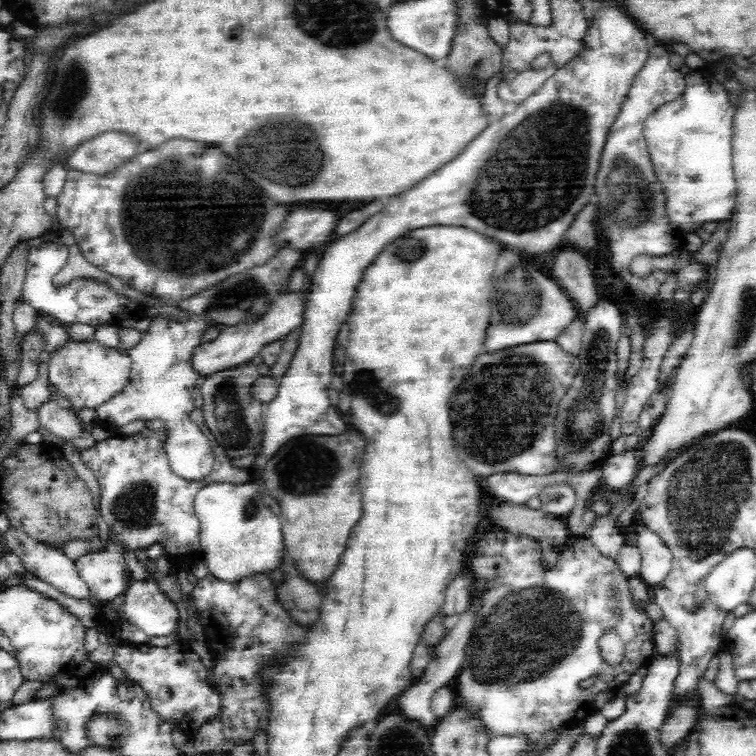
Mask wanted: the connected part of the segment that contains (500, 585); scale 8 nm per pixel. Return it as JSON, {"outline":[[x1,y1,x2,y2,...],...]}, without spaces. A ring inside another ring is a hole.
{"outline":[[496,528,494,531,482,533,479,535,479,544,470,556,470,570,472,575,472,592,473,594,481,594,481,610,474,618,474,632,470,636,470,642,465,648,466,656,462,662,458,676,458,685,454,688,455,692,460,694,462,699,466,699,472,707,472,711,476,711,480,715,480,721,486,726,486,730,490,730,490,734,494,735,515,735,527,734,535,735,542,734,547,731,558,729,562,726,569,726,574,722,579,722,592,715,595,711,594,698,598,692,614,691,620,693,624,682,628,682,628,678,640,668,640,666,647,666,651,663,651,659,656,656,654,648,654,622,648,617,647,613,639,610,633,604,632,593,628,587,628,576,620,570,617,562,612,557,604,557,595,544,590,539,580,538,575,539,570,546,558,550,558,557,556,565,551,569,544,569,542,567,542,550,541,544,536,540,529,538,526,534,514,535,508,531],[614,610,620,610,622,614,616,616],[613,628,622,639,625,646,625,653,623,661,617,665,610,665,602,659,600,649,598,649,598,640,606,630],[596,676,597,680,594,685,583,688,580,687,580,682,586,678]]}

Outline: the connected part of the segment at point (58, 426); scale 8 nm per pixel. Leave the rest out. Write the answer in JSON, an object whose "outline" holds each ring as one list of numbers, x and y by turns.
{"outline":[[46,400,36,414,39,423,63,443,72,444,81,451,97,444,92,433,82,429,82,422,78,421,78,417,72,411,62,408,56,400]]}

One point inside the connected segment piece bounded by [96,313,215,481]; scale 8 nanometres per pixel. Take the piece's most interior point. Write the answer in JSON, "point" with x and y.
{"point":[162,383]}

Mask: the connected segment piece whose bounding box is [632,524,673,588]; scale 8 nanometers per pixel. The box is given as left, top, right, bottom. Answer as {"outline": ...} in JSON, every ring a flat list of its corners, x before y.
{"outline":[[639,524,633,527,636,547,641,552,641,568,638,576,651,588,662,582,673,563,672,551,654,532]]}

